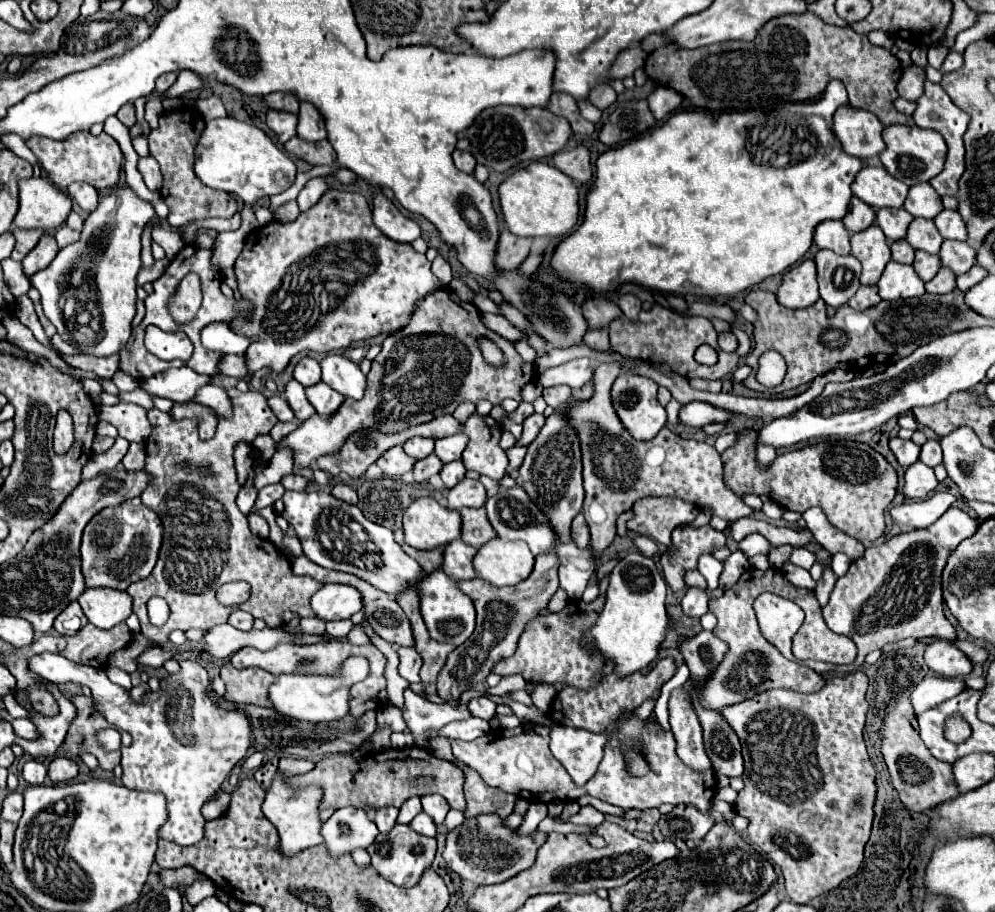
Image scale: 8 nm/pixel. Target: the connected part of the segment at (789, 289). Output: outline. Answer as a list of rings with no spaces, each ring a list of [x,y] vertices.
[[[803,260],[783,276],[777,300],[789,308],[805,308],[819,300],[817,268],[813,266],[813,260]]]

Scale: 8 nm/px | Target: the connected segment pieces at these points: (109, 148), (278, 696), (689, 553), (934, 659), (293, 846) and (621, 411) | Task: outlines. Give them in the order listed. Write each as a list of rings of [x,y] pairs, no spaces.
[[[77,132],[77,134],[71,134],[69,140],[61,140],[61,142],[47,140],[47,138],[29,138],[27,146],[37,156],[37,160],[41,162],[49,180],[59,190],[67,190],[70,184],[79,182],[79,180],[91,184],[99,192],[117,188],[117,184],[119,184],[123,152],[121,152],[119,144],[115,142],[115,138],[111,138],[105,132],[99,136],[93,136],[91,132]]]
[[[355,656],[349,658],[343,664],[341,676],[301,676],[301,674],[283,674],[277,676],[273,686],[269,688],[269,700],[273,708],[279,714],[285,714],[293,720],[299,722],[309,722],[309,724],[321,724],[321,722],[335,722],[341,720],[347,712],[347,698],[349,698],[349,686],[353,682],[359,682],[367,676],[369,664],[365,658]]]
[[[709,524],[701,528],[675,528],[671,534],[671,546],[661,554],[661,570],[673,592],[681,592],[687,588],[685,572],[697,568],[697,558],[701,554],[711,554],[713,548],[725,546],[725,534],[713,530]]]
[[[935,640],[925,648],[927,666],[945,678],[965,678],[971,674],[973,664],[949,640]]]
[[[277,778],[273,782],[273,786],[267,792],[265,802],[263,802],[263,814],[279,832],[279,850],[283,856],[297,856],[301,850],[305,850],[309,846],[323,844],[323,838],[319,834],[319,828],[321,828],[319,810],[317,810],[319,802],[321,802],[321,790],[317,786],[293,790],[289,786],[285,786],[283,778]]]
[[[621,372],[613,384],[613,406],[617,410],[617,416],[621,418],[623,426],[633,434],[637,440],[651,440],[667,422],[665,408],[657,402],[657,384],[651,378],[627,374]]]

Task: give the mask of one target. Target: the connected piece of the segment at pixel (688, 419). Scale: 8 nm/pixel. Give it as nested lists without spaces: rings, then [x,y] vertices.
[[[709,402],[685,404],[679,412],[681,422],[693,428],[701,428],[705,424],[725,424],[731,416],[733,414],[729,414],[729,410],[717,410],[717,406],[709,406]]]

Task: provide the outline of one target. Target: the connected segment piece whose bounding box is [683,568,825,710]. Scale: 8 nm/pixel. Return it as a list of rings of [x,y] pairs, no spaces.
[[[747,568],[733,588],[725,590],[721,598],[715,598],[709,602],[709,610],[717,618],[717,626],[715,626],[713,634],[717,634],[717,638],[721,638],[729,646],[729,658],[725,658],[725,662],[721,662],[721,666],[717,666],[717,670],[713,670],[713,674],[709,674],[709,678],[705,678],[705,682],[693,682],[693,678],[689,678],[683,684],[683,690],[691,702],[693,702],[693,690],[697,690],[697,694],[701,694],[701,706],[709,706],[709,710],[711,708],[721,710],[725,706],[749,700],[771,688],[785,688],[785,690],[793,690],[799,694],[813,694],[825,686],[825,678],[821,674],[813,672],[805,664],[789,662],[761,634],[755,612],[753,612],[753,600],[763,592],[773,592],[777,596],[795,600],[807,612],[821,612],[821,606],[813,594],[813,590],[795,588],[775,568],[769,568],[765,572],[761,572],[757,568]]]

